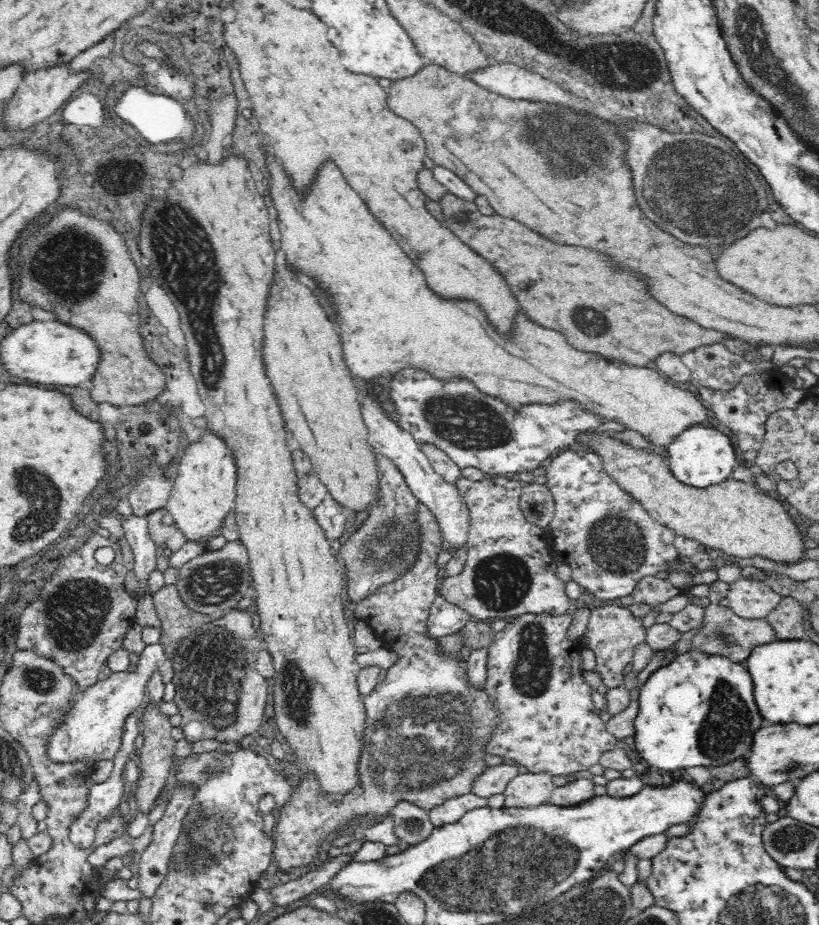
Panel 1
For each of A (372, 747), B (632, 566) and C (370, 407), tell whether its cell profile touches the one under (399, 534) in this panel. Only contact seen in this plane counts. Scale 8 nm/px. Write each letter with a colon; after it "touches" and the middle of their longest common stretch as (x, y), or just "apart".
A: touches (408, 569)
B: apart
C: touches (401, 473)

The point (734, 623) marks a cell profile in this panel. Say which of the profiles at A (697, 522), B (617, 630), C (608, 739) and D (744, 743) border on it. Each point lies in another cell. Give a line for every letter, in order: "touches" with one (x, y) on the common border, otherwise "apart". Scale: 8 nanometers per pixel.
A: apart
B: apart
C: apart
D: touches (717, 655)

